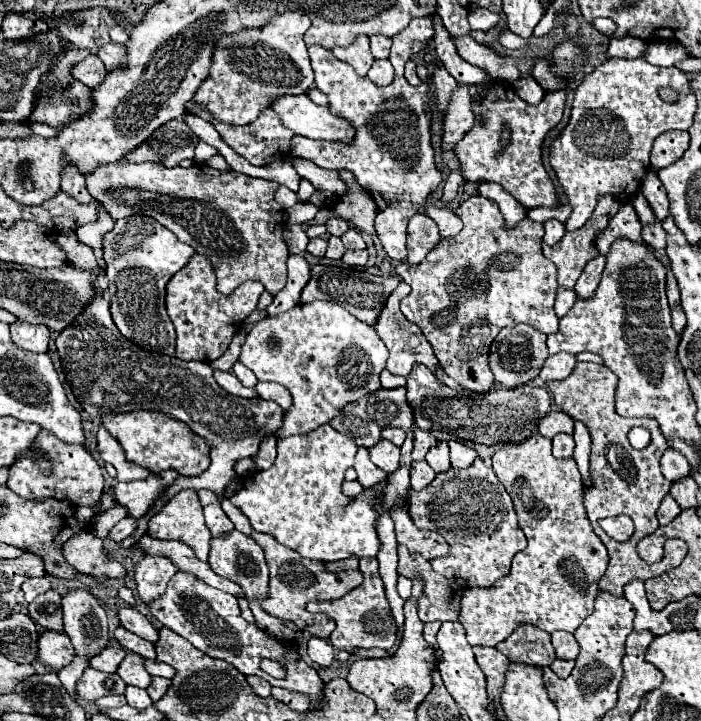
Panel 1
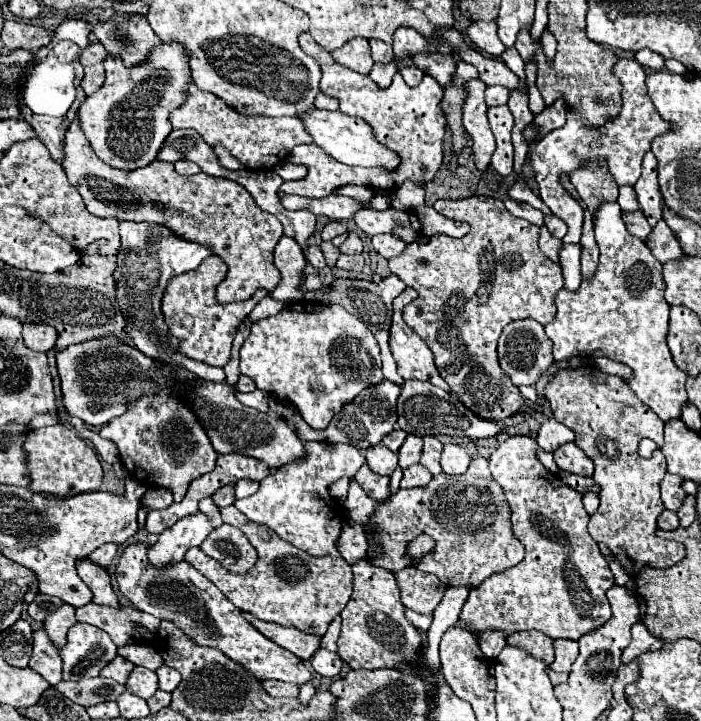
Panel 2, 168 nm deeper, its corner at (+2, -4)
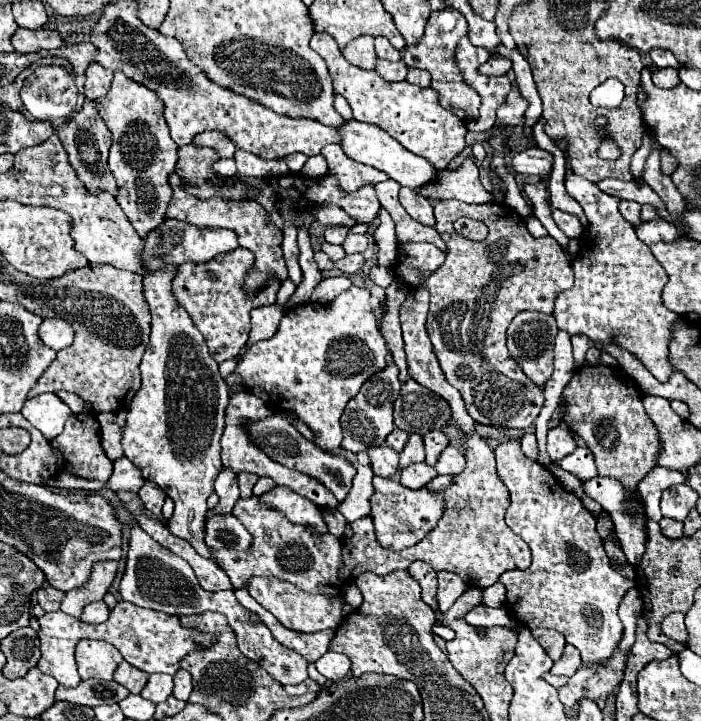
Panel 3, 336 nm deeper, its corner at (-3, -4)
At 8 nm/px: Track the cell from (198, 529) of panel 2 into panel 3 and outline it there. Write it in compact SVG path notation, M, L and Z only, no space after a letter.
M221 470L215 480L215 492L219 496L219 504L213 508L217 514L231 514L233 504L239 500L239 488L237 488L237 476L233 472Z

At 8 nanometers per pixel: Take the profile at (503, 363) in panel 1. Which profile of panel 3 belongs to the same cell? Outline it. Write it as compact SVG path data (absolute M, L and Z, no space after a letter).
M519 312L507 330L507 348L511 358L521 366L525 376L533 380L539 388L551 378L553 372L553 340L557 336L557 326L553 316L541 312Z

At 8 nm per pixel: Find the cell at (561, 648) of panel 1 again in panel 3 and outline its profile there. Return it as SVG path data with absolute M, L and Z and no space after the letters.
M571 644L565 646L565 652L563 656L553 664L551 668L551 674L563 674L563 676L573 676L577 672L577 668L581 666L581 656L579 656L579 650Z

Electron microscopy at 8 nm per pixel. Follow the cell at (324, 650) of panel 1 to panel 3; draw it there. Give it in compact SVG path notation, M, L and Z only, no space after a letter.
M325 652L317 662L315 662L317 670L327 678L327 680L341 680L349 674L351 670L351 664L349 664L349 658L345 654L339 654L339 652Z

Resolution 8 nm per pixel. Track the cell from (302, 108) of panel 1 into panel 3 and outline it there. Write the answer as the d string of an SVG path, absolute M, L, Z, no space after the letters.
M345 120L341 126L337 126L337 132L341 136L341 148L351 160L373 166L373 168L385 172L389 178L397 180L401 186L419 188L419 186L435 180L437 170L429 162L425 162L421 156L405 150L395 138L391 138L385 130L381 130L375 124L357 122L357 120Z

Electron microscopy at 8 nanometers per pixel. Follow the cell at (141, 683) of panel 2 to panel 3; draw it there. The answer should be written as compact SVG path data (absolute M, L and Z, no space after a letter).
M151 674L149 682L141 690L141 696L159 704L167 700L167 696L173 692L173 678L169 674Z

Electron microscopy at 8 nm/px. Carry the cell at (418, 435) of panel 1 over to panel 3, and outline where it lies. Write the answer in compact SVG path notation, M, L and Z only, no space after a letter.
M411 434L407 446L401 452L401 468L407 468L413 462L423 462L425 460L425 448L423 448L423 438L419 434Z

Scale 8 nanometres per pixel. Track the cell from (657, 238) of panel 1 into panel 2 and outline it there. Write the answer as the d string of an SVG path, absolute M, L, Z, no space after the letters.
M636 210L636 212L622 212L622 220L624 220L624 224L628 226L628 230L630 230L634 236L642 238L642 240L644 240L644 236L648 236L648 232L652 232L646 216L644 216L640 210Z

